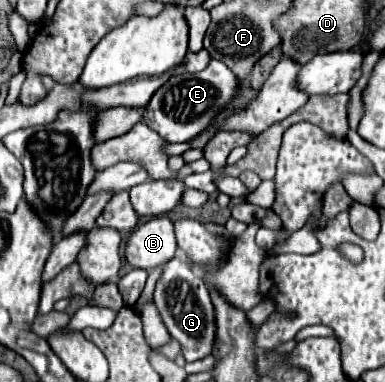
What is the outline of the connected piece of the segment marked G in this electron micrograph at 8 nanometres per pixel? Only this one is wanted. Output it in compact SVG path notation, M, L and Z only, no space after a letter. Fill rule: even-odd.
M174 257L164 265L162 277L156 281L154 305L168 329L168 333L182 345L182 355L186 361L198 361L210 355L216 339L216 321L214 307L210 303L208 285L204 279L186 263L182 257Z

